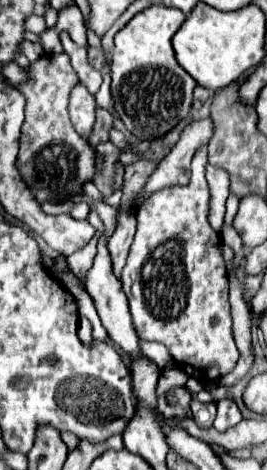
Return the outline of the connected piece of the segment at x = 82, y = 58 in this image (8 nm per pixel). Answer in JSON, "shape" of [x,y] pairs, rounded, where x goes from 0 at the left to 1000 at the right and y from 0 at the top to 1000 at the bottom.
{"shape":[[[225,70],[225,83],[232,83],[232,96],[240,96],[240,109],[270,126],[270,138],[330,138],[330,130],[322,130],[322,104],[315,100],[277,96],[270,83],[247,70]]]}

